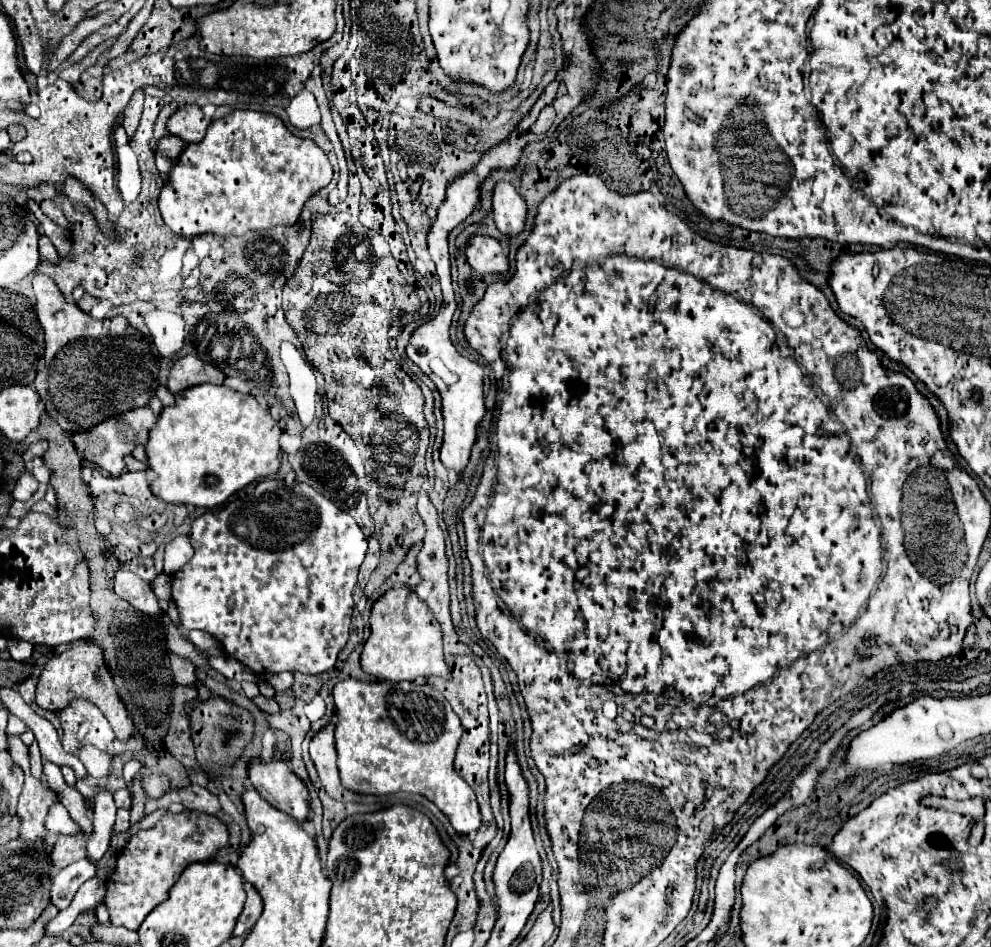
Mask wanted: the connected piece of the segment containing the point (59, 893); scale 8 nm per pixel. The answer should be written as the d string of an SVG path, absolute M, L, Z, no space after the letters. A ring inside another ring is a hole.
M78 860L68 868L60 870L52 882L52 892L50 892L52 904L60 910L68 908L78 888L94 876L96 876L96 864L92 860Z

